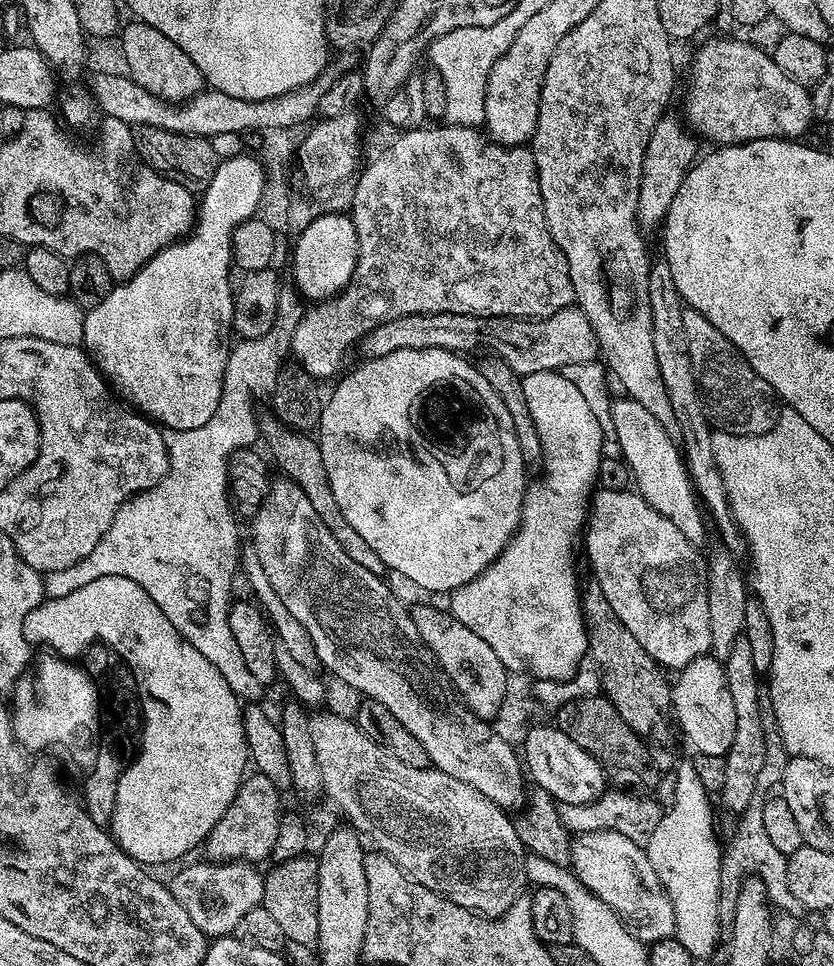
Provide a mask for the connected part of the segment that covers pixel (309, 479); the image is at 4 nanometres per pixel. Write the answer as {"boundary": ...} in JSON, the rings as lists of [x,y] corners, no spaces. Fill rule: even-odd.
{"boundary":[[[275,418],[261,419],[259,426],[262,440],[268,443],[268,448],[272,451],[277,466],[284,471],[281,473],[298,486],[302,486],[302,491],[306,493],[306,498],[310,498],[310,502],[313,503],[318,518],[322,518],[322,522],[326,522],[330,534],[334,534],[334,538],[338,538],[338,542],[342,542],[342,550],[346,550],[346,554],[350,554],[350,558],[354,558],[354,562],[358,562],[358,566],[370,570],[370,574],[386,577],[389,571],[386,562],[382,562],[382,558],[378,558],[378,554],[374,554],[374,550],[370,550],[370,545],[359,536],[358,530],[354,530],[354,526],[350,526],[350,522],[346,522],[346,514],[342,514],[342,509],[338,507],[338,501],[334,499],[334,490],[330,490],[330,478],[326,478],[326,465],[322,463],[322,450],[319,443],[311,435],[294,432]]]}

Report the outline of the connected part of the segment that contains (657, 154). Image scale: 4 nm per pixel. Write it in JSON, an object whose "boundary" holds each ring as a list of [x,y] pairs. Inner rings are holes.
{"boundary":[[[665,114],[654,126],[650,134],[650,142],[646,146],[636,218],[640,222],[641,229],[648,234],[651,234],[655,228],[657,231],[663,225],[664,219],[668,216],[670,202],[674,202],[674,194],[678,194],[678,186],[682,186],[689,168],[698,159],[697,137],[681,117],[680,120],[672,114]]]}

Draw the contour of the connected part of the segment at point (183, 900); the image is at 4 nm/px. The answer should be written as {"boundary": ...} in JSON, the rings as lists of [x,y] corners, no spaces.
{"boundary":[[[242,860],[203,863],[182,869],[170,880],[174,898],[188,911],[205,937],[215,938],[235,933],[238,922],[242,922],[250,910],[263,905],[265,873],[259,872],[255,863]]]}

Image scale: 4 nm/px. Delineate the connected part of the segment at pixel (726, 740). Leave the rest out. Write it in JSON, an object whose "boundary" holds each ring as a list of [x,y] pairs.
{"boundary":[[[699,656],[675,677],[672,690],[672,707],[678,726],[702,756],[727,757],[732,748],[736,730],[734,698],[730,694],[724,666],[715,656]]]}

